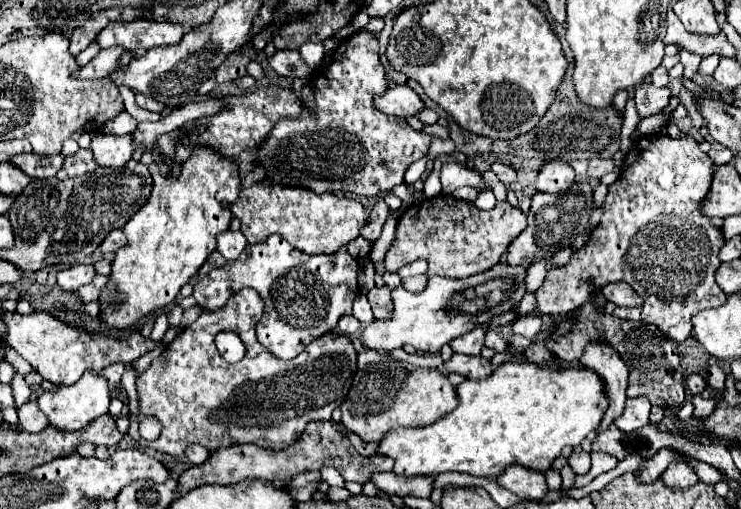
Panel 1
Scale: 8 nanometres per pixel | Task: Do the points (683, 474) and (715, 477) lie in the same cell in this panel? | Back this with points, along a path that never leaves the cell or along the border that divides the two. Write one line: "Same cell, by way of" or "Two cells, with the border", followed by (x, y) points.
Two cells, with the border (690, 458), (689, 465), (692, 466), (692, 468), (694, 468), (694, 470), (698, 473), (698, 476), (700, 477), (700, 482)

